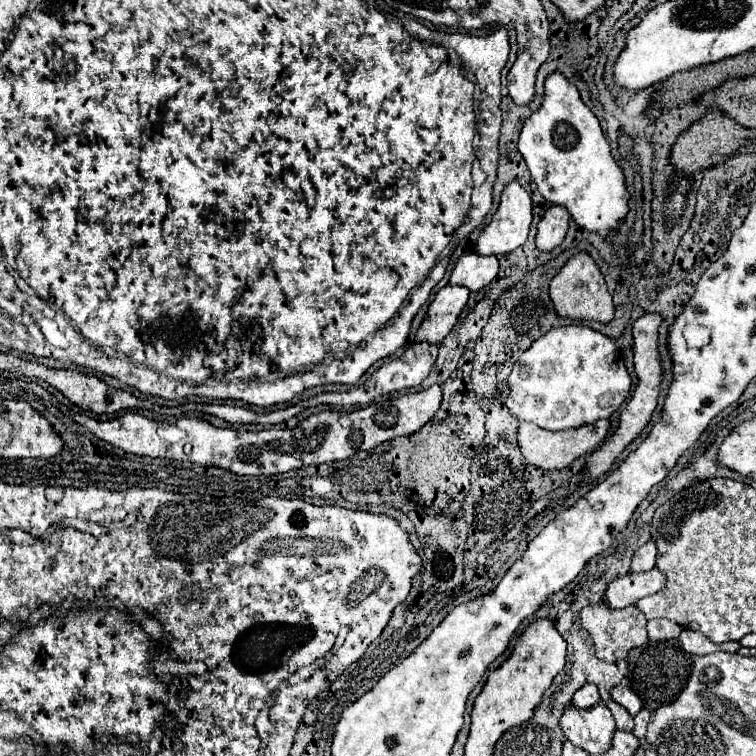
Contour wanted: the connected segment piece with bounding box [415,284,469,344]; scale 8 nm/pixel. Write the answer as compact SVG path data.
M451 284L443 286L437 292L435 300L429 304L427 316L417 330L415 342L441 344L443 338L457 324L457 318L459 318L461 310L465 308L467 298L469 298L469 288L451 286Z

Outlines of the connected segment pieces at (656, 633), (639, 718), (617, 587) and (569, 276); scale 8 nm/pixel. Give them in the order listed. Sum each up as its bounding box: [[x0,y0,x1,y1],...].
[[647,620,681,640],[633,708,651,740],[605,568,665,610],[549,252,615,322]]

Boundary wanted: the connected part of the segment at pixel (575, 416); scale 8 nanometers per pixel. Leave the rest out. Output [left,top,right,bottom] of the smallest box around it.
[505,324,631,430]

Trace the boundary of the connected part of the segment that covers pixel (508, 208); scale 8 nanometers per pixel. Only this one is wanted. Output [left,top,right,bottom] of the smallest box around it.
[477,182,531,256]

